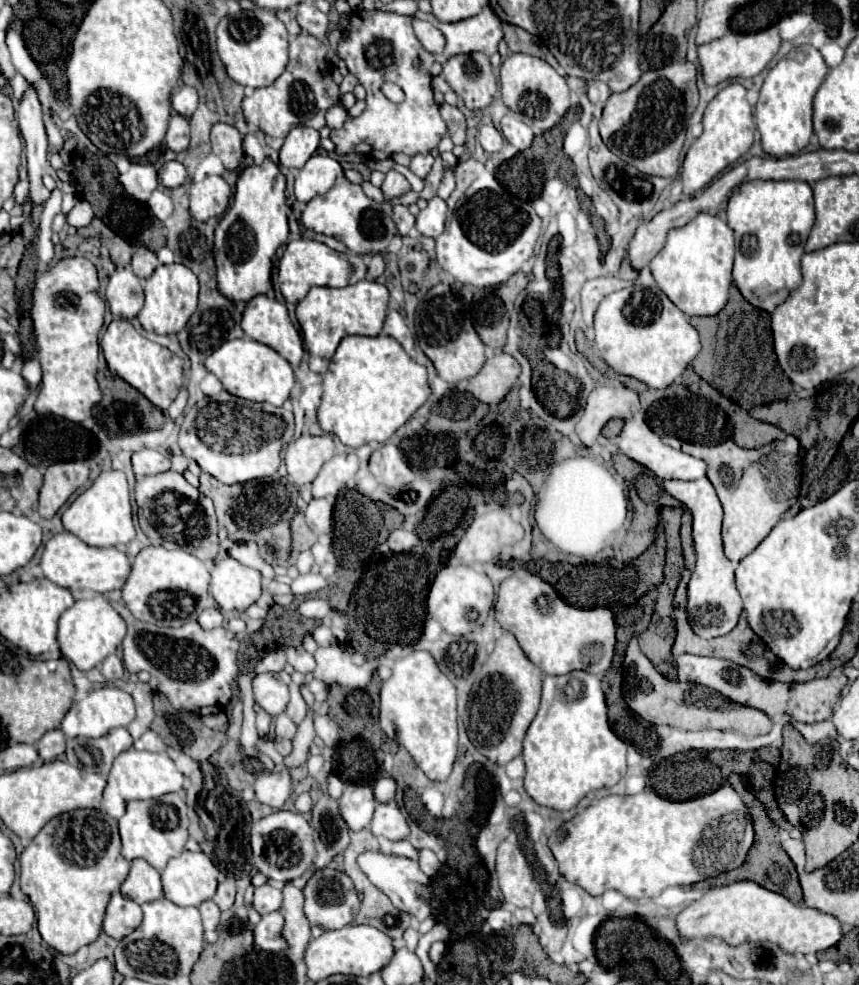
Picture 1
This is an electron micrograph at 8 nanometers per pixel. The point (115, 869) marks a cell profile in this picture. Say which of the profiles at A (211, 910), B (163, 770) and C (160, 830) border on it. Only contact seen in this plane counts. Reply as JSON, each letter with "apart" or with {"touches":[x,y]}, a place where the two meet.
{"A":"apart","B":{"touches":[108,814]},"C":{"touches":[121,842]}}

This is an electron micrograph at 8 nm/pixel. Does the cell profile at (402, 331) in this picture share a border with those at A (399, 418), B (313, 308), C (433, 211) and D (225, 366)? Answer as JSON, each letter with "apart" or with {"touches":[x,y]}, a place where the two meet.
{"A":{"touches":[396,340]},"B":{"touches":[383,322]},"C":"apart","D":"apart"}

